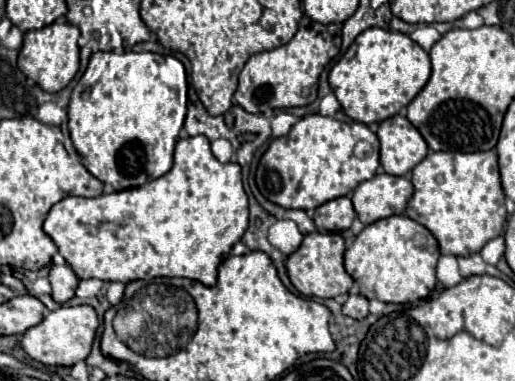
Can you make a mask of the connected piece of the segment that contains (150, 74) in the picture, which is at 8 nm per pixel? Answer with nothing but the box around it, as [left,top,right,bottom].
[68,50,190,190]

